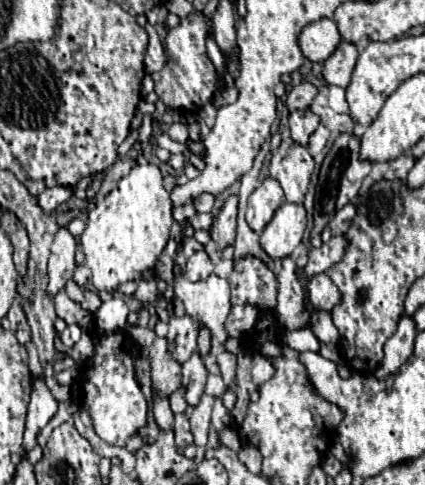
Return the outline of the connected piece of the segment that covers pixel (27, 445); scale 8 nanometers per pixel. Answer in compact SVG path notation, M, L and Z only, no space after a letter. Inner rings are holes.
M34 377L32 379L32 395L28 403L28 415L26 415L26 431L24 431L24 451L32 451L38 443L36 437L42 431L42 427L54 417L58 411L58 401L52 397L50 389L46 387L44 377Z

